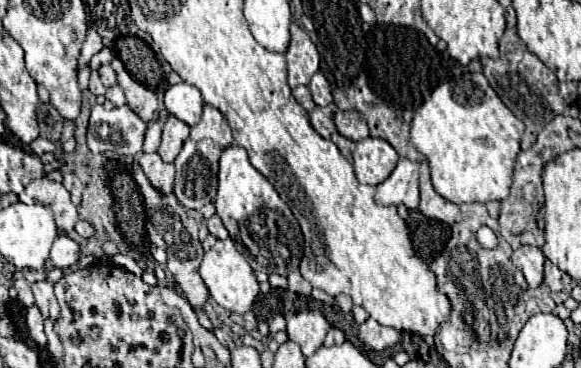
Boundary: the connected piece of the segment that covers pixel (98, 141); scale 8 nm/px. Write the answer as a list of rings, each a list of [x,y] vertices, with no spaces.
[[[94,105],[88,125],[88,147],[92,153],[114,151],[124,157],[134,157],[142,151],[146,123],[128,107],[104,109]]]

